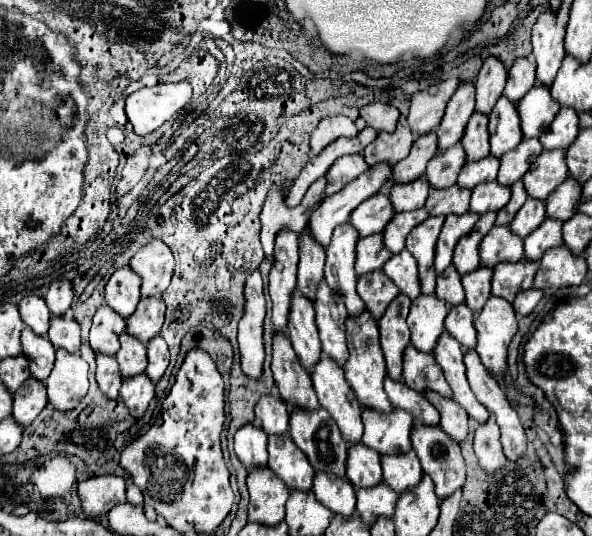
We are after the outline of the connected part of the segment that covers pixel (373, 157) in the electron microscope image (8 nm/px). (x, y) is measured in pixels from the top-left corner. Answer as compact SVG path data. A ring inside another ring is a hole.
M401 120L395 128L395 132L379 132L375 142L371 142L371 146L365 148L363 156L369 162L369 166L387 160L391 164L397 164L399 160L403 160L409 150L413 146L413 134L409 130L409 126Z

